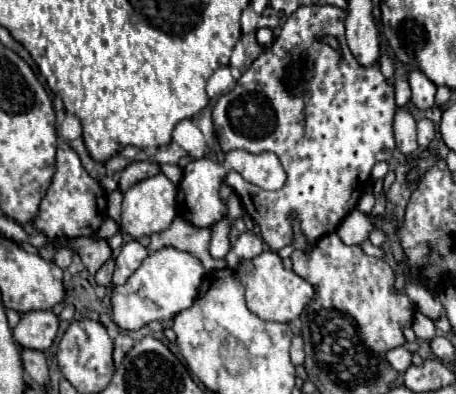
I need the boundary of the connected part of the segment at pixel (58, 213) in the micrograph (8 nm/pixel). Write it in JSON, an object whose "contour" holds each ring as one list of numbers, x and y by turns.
{"contour":[[61,144,57,148,57,172,41,202,39,216,35,218,35,228,43,230,47,234,47,238,93,236,105,218,107,218,105,190,101,188,99,180,91,178,85,172,79,156,67,144]]}

